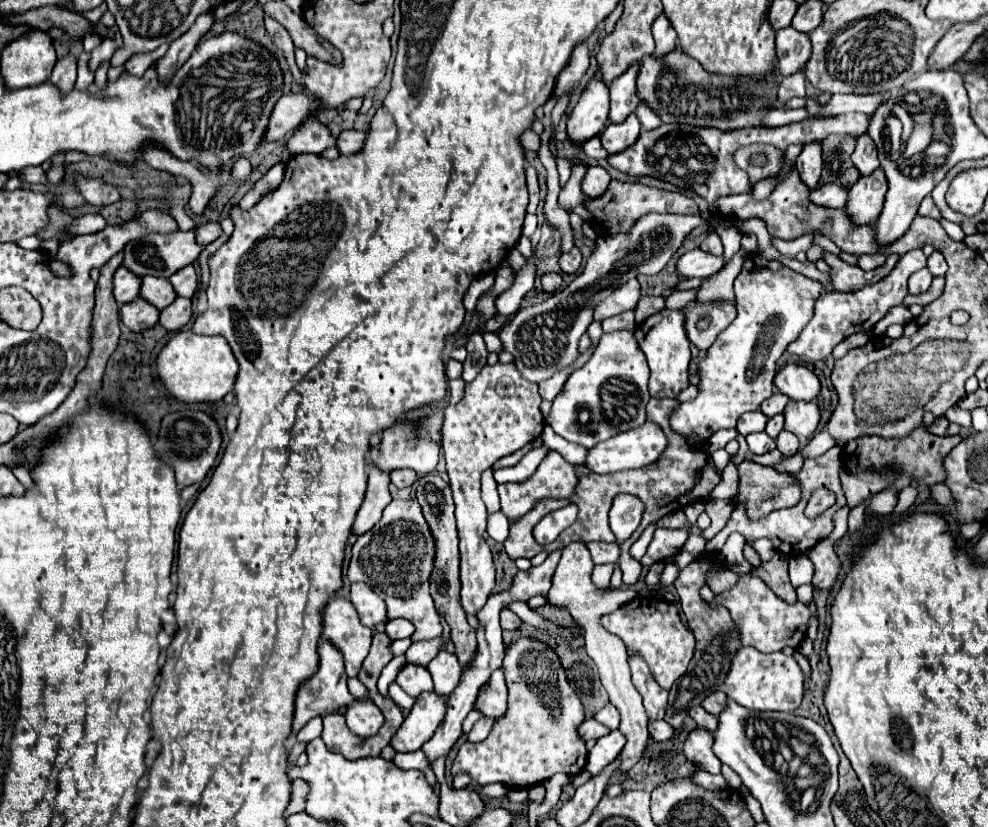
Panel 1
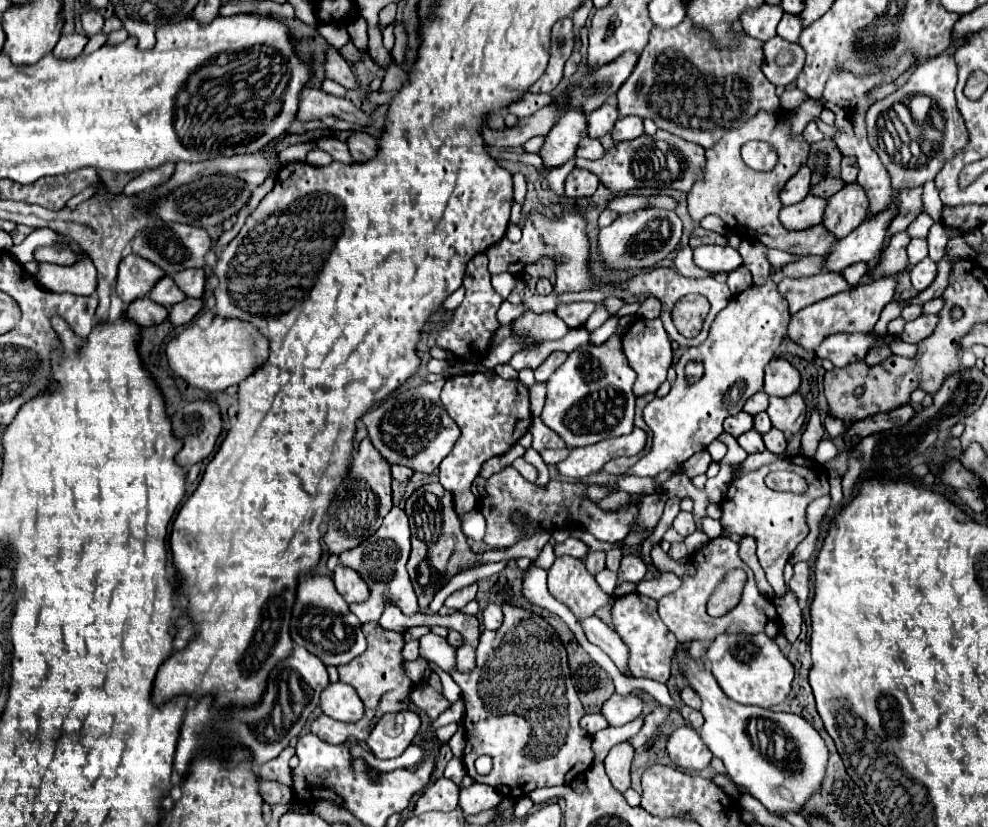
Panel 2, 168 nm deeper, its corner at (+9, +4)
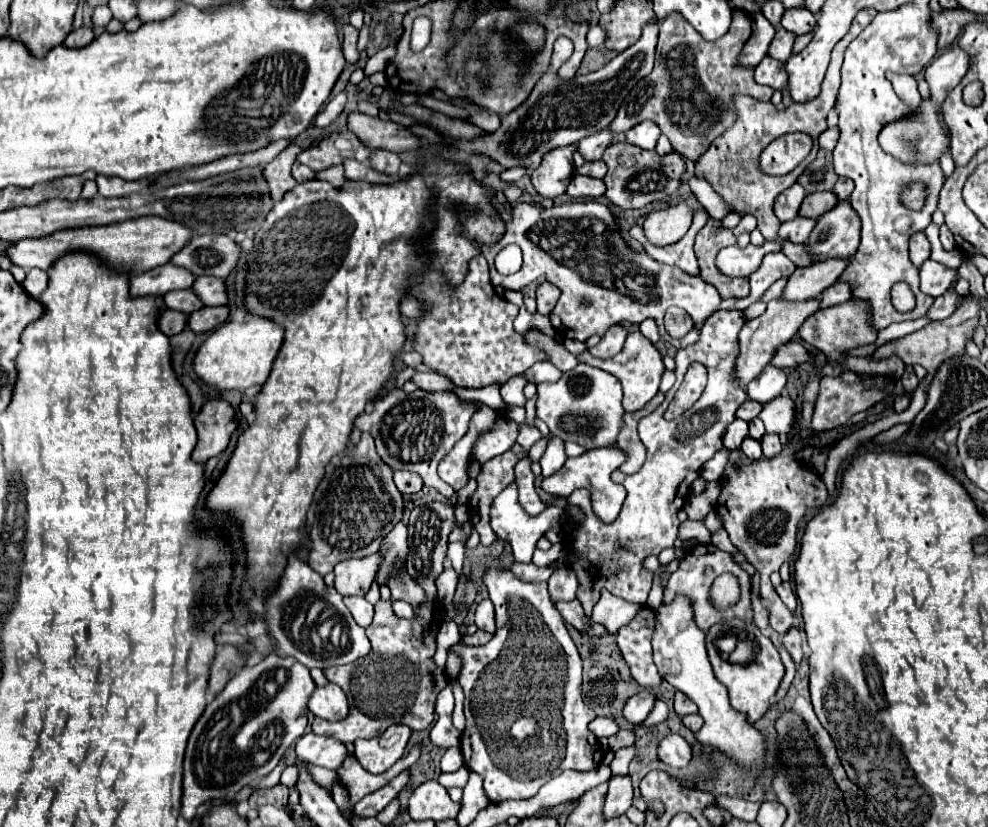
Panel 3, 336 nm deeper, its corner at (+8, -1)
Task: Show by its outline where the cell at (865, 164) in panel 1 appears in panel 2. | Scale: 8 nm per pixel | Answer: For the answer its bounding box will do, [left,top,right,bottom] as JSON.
[840,157,856,183]

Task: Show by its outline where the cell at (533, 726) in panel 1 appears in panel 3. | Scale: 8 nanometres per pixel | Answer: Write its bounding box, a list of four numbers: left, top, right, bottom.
[455,568,603,802]

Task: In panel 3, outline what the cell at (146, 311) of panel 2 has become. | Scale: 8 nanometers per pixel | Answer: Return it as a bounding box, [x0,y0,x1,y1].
[159,310,187,336]

